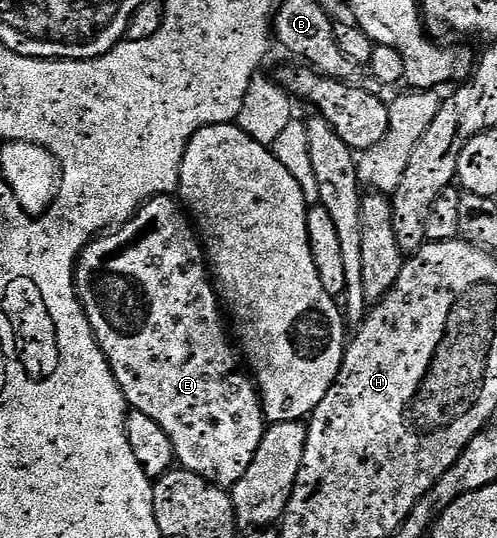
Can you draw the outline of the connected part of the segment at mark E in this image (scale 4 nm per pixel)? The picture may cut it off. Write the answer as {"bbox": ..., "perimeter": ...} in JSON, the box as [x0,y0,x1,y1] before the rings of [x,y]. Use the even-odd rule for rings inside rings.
{"bbox":[96,195,266,490],"perimeter":[[[171,195],[156,196],[152,200],[147,200],[125,224],[119,225],[107,234],[97,236],[96,241],[100,243],[100,336],[96,341],[126,398],[129,409],[146,414],[146,418],[154,418],[154,422],[158,422],[158,426],[162,426],[162,430],[166,430],[166,438],[170,438],[172,455],[179,467],[206,478],[220,488],[230,490],[250,466],[251,460],[259,448],[259,443],[262,442],[266,421],[253,377],[242,367],[237,349],[230,339],[229,329],[228,332],[224,329],[224,320],[220,317],[222,304],[218,299],[218,293],[210,275],[210,265],[193,221],[186,215],[179,199],[173,198]]]}

